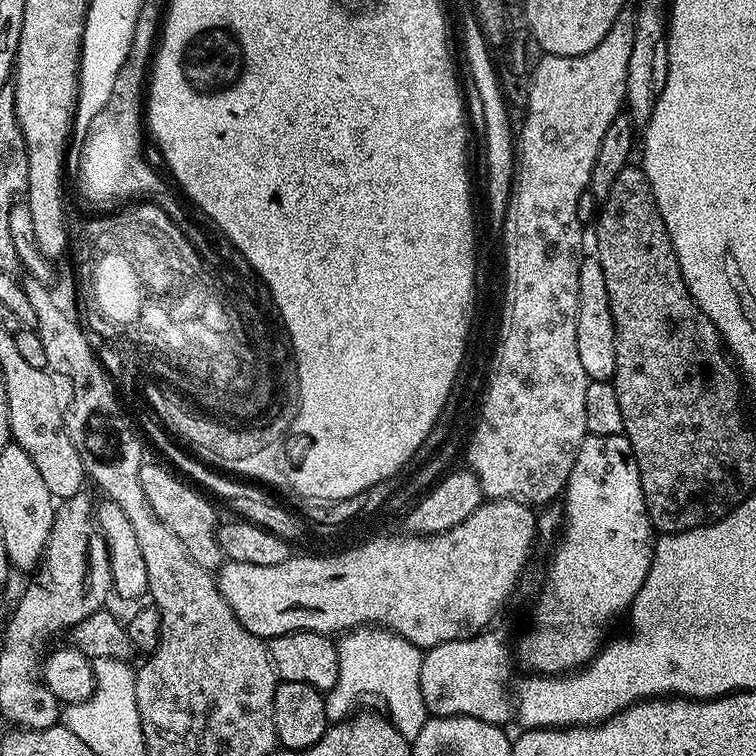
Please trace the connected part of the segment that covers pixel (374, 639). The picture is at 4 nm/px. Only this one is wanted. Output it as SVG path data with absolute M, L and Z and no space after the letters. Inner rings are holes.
M379 626L353 628L343 633L335 641L338 656L338 682L327 692L324 698L329 721L347 720L357 707L356 700L363 696L377 696L384 700L386 715L403 736L411 737L422 723L420 704L422 705L422 683L420 668L412 664L414 649L411 642L397 632Z

